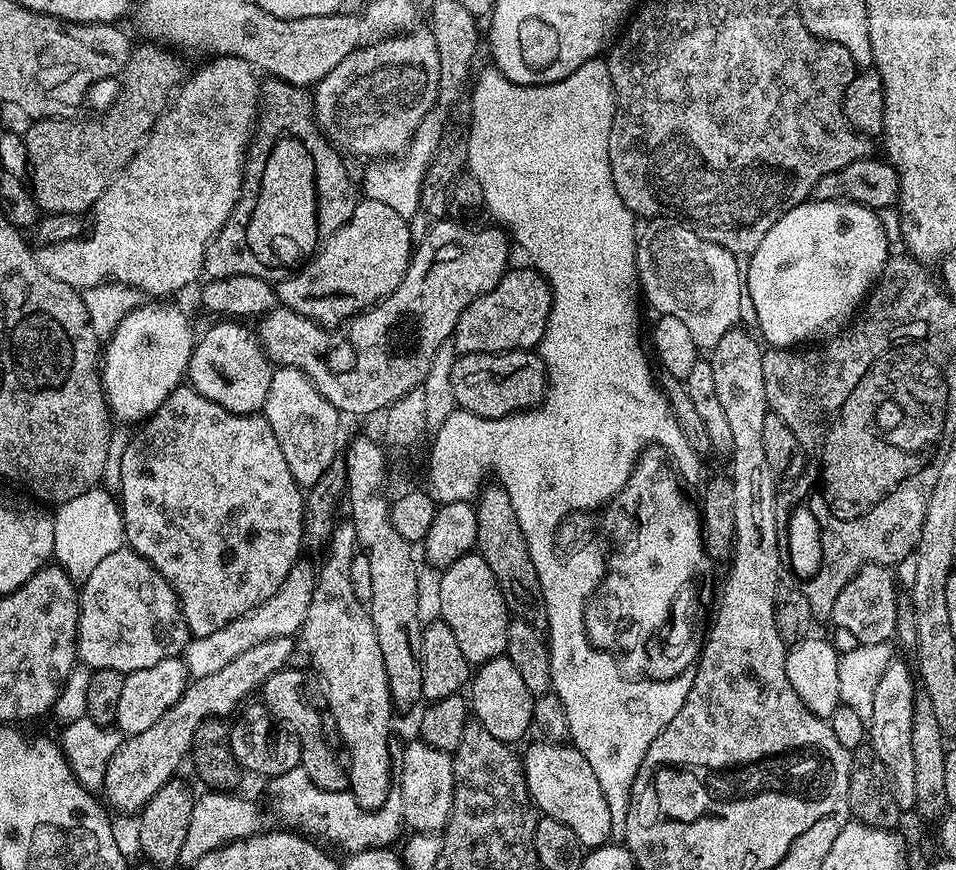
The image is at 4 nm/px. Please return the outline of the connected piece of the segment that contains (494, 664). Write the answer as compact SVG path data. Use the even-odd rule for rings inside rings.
M507 655L496 656L485 664L475 669L470 680L470 712L475 719L479 720L494 738L509 746L515 745L515 740L520 740L527 734L528 728L533 727L532 702L534 697L530 690L526 690L526 682L514 670L514 662L510 662Z

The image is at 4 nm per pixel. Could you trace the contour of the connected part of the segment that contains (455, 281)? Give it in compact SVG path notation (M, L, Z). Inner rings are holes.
M451 218L437 220L428 228L430 230L425 234L424 241L421 244L419 241L415 245L412 261L409 262L408 269L400 285L385 300L379 300L378 303L365 308L363 312L359 312L359 314L352 316L349 320L343 321L339 326L328 327L323 324L317 324L316 321L283 306L270 310L264 316L259 317L258 320L258 324L260 324L260 328L258 327L258 339L264 348L264 353L272 361L273 365L281 368L302 370L302 374L306 374L306 378L310 378L310 382L318 390L318 394L322 394L322 398L326 398L326 402L333 404L342 414L353 412L356 416L367 418L373 416L378 410L389 408L394 402L398 402L398 398L402 398L410 390L423 385L426 374L430 370L430 362L434 362L434 354L438 354L438 346L451 341L452 333L456 330L456 323L462 314L462 310L466 310L466 306L470 306L470 302L474 302L474 298L494 290L494 286L498 286L498 282L503 278L505 272L509 271L508 244L510 245L510 237L507 231L500 226L480 229L472 227L476 226L469 226L467 223L457 222Z

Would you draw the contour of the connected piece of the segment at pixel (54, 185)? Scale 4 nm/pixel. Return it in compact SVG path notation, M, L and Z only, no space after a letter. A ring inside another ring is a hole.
M155 42L140 43L133 47L124 67L124 89L105 110L104 116L93 120L32 120L29 128L23 129L30 193L41 213L75 216L95 206L119 172L132 161L151 134L156 120L168 107L170 97L184 83L184 64L173 49Z

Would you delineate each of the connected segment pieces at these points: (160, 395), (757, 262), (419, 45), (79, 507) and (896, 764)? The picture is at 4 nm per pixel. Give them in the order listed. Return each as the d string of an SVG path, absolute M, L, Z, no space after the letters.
M148 302L141 303L140 307L127 312L122 322L117 324L112 335L107 337L102 348L102 359L100 362L100 385L104 388L104 398L108 402L109 413L126 423L135 425L143 422L149 416L153 416L166 402L166 398L174 389L181 387L188 371L190 354L194 343L192 336L192 324L188 316L180 308L175 308L170 302Z
M818 200L794 206L770 230L746 260L746 292L754 302L759 335L774 348L796 348L839 336L859 313L872 286L890 258L884 224L873 209L849 200Z
M420 26L407 34L390 36L386 40L368 44L364 48L355 48L350 54L346 54L346 58L342 58L342 62L338 62L338 66L334 66L334 70L330 70L330 74L326 74L326 78L322 78L320 83L315 85L314 115L316 125L320 127L324 137L333 148L341 153L347 154L349 152L352 156L368 156L367 158L396 158L408 151L412 135L418 130L422 120L428 117L428 113L437 107L439 99L440 59L438 58L438 46L435 45L435 38L432 36L431 31L427 27Z
M104 486L86 490L86 494L78 494L78 498L70 498L55 509L52 554L55 563L68 573L71 580L83 582L102 558L114 554L125 544L124 514L117 497L113 493L111 496Z
M900 658L893 659L890 666L886 666L886 674L878 681L874 689L874 714L866 722L866 736L870 741L873 750L882 758L882 762L888 767L888 779L892 786L894 802L898 802L901 810L912 810L916 807L914 798L914 750L912 749L912 719L914 718L914 706L918 695L918 684L914 679L914 672L900 661Z

